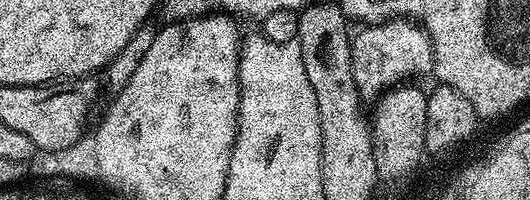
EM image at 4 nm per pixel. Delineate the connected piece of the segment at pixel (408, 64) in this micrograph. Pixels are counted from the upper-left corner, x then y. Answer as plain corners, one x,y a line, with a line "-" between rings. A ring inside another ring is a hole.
393,19
379,23
368,23
360,34
352,37
352,71
354,83
361,98
379,98
393,87
411,82
412,77
429,76
432,73
432,44
419,25
407,19

